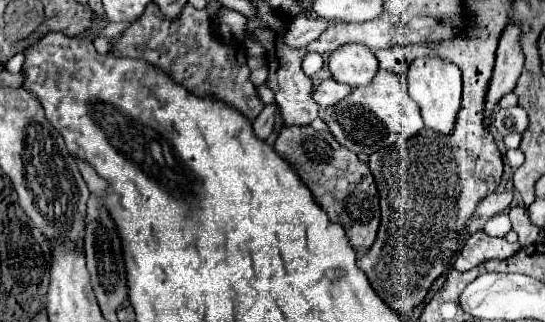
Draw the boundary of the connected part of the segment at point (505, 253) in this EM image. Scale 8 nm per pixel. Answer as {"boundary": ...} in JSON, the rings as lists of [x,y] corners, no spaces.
{"boundary":[[[482,230],[476,234],[470,234],[462,246],[462,250],[458,252],[456,260],[454,260],[454,268],[464,272],[464,270],[472,270],[474,266],[488,262],[488,260],[504,260],[512,254],[516,254],[516,250],[520,248],[520,244],[510,244],[504,238],[490,238],[486,236]]]}

